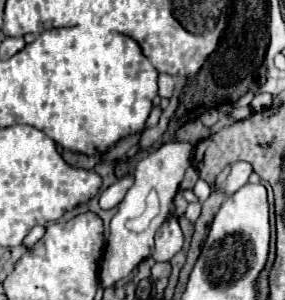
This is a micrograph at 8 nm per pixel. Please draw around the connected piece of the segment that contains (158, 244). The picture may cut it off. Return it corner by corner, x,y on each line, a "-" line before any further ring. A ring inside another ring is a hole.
169,216
155,234
153,258
155,262
171,260
183,248
183,232
177,222
177,216

